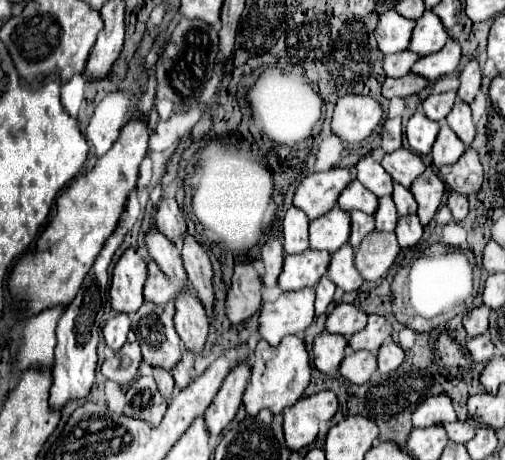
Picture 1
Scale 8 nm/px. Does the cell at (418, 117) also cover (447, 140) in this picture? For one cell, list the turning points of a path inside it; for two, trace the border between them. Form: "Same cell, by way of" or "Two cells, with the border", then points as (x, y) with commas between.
Two cells, with the border (429, 155), (432, 152), (433, 144), (437, 139), (440, 130), (440, 123)

